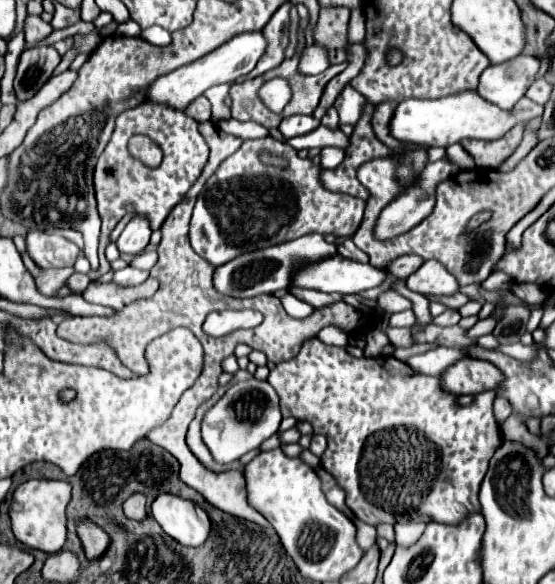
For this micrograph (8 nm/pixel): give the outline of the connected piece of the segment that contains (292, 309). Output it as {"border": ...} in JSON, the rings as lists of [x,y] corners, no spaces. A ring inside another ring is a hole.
{"border":[[[290,293],[282,297],[282,305],[284,305],[286,313],[288,313],[290,317],[294,317],[294,319],[304,319],[304,317],[308,317],[308,315],[312,313],[312,309],[310,309],[306,303],[302,303],[300,299],[296,299],[296,297],[290,295]]]}

